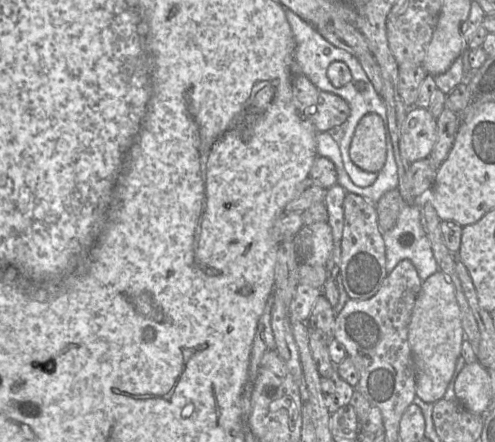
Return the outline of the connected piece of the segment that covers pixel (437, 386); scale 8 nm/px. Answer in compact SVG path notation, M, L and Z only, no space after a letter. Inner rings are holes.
M437 271L422 282L413 307L408 342L416 370L416 396L425 403L434 404L444 399L456 361L461 356L462 343L466 339L455 292L450 279Z

